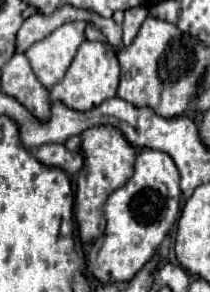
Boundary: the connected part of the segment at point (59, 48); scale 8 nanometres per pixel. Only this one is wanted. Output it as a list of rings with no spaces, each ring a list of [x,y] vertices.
[[[86,20],[66,22],[44,40],[30,46],[26,56],[44,88],[50,90],[56,82],[64,78],[78,46],[84,42],[86,26]]]

